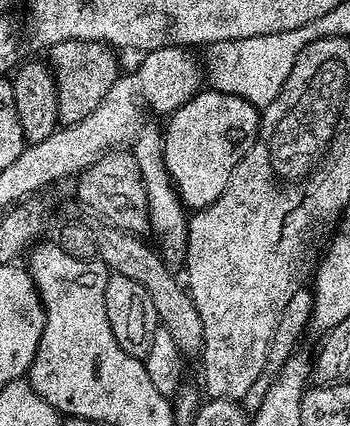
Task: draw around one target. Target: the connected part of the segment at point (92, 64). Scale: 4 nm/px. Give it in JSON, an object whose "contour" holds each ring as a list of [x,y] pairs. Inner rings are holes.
{"contour":[[[69,39],[68,41],[58,42],[54,47],[49,48],[48,58],[49,66],[54,72],[54,80],[57,87],[57,113],[58,120],[63,125],[75,124],[88,117],[96,106],[100,105],[104,96],[111,89],[112,85],[118,79],[120,68],[115,57],[117,55],[107,44],[80,41],[79,39]]]}

